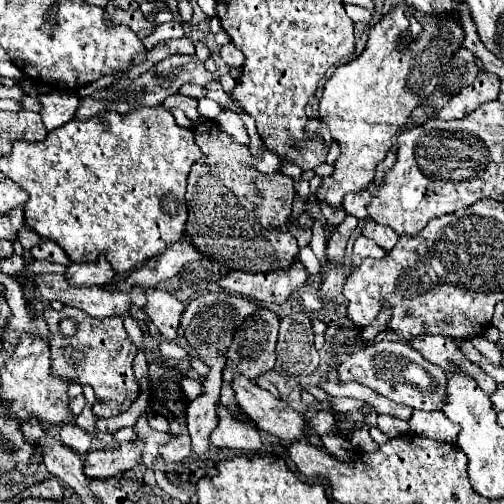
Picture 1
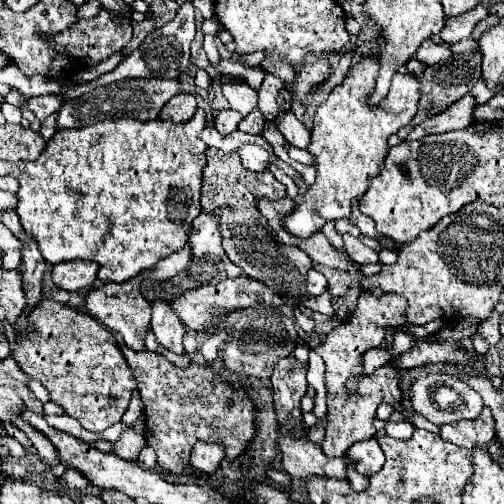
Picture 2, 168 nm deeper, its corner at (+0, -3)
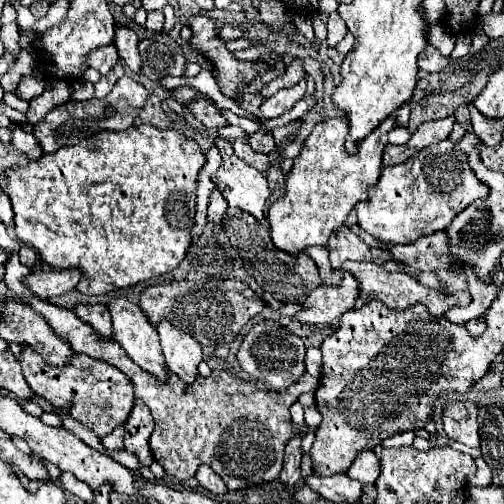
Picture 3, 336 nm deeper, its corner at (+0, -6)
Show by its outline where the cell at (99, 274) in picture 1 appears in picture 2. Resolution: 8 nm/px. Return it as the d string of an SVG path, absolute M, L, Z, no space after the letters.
M66 260L52 268L52 280L58 288L76 292L90 286L96 280L98 264L90 260Z

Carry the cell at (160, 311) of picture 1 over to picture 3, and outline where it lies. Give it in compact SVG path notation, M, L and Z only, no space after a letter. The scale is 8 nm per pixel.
M168 319L158 323L158 333L170 371L174 371L184 383L192 383L198 375L196 365L202 361L200 343L192 337L192 333L174 327Z

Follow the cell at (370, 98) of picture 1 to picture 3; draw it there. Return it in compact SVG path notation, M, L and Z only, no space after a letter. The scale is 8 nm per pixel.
M332 117L318 121L308 135L304 149L294 159L294 167L286 177L286 197L272 203L268 211L270 237L274 245L290 255L304 251L310 245L326 245L330 233L344 225L358 201L364 201L366 189L378 183L382 171L382 153L388 145L388 131L396 127L390 117L376 131L358 143L358 153L348 155L344 143L348 137L348 117Z

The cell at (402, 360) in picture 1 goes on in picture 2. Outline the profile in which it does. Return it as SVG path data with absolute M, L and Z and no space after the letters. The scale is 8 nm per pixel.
M428 374L424 378L418 378L412 382L412 406L418 414L434 422L436 426L442 424L454 424L460 420L476 420L484 408L480 394L476 394L468 384L464 384L456 376L448 374Z

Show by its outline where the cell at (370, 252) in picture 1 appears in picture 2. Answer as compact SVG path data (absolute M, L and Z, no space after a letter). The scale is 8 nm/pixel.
M344 234L342 240L344 240L344 250L348 252L348 256L354 262L358 262L358 264L376 264L378 262L378 254L374 250L370 250L368 246L364 246L358 238Z

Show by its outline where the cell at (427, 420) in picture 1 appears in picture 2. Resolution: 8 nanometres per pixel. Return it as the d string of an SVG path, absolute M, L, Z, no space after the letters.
M484 408L482 414L478 416L478 420L474 420L474 422L462 420L456 424L444 424L444 426L440 426L440 434L446 442L452 442L460 448L468 448L468 450L484 448L486 450L486 442L494 434L492 414L488 412L488 408Z

